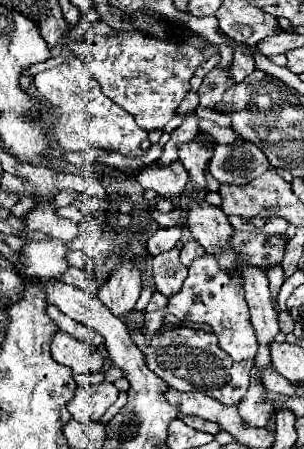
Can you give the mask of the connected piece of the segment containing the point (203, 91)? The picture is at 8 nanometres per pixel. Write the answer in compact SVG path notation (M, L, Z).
M213 67L209 71L209 75L205 77L205 81L201 83L199 87L199 99L201 99L201 105L205 107L211 107L211 105L217 105L225 93L225 89L231 85L233 81L229 79L229 69L219 69L219 67Z

